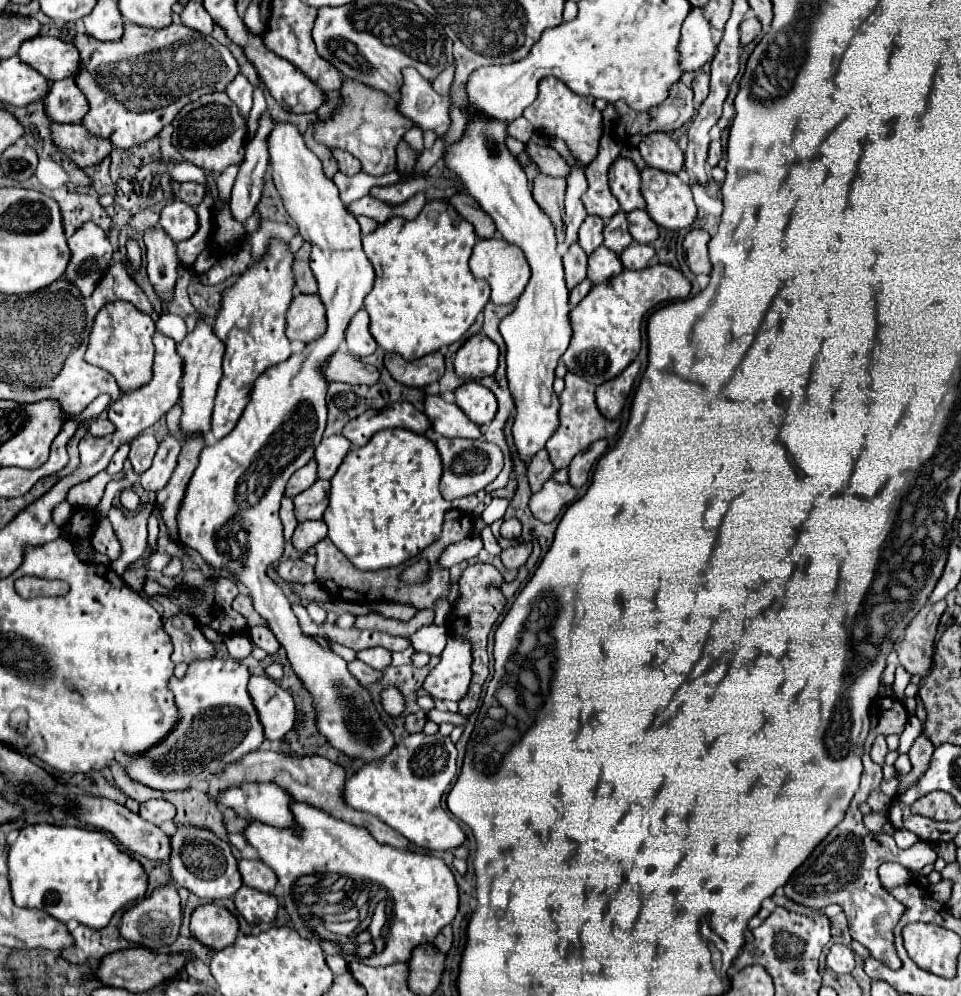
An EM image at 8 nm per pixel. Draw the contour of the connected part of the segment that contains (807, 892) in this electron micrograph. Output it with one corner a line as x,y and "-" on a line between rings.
878,697
872,703
870,715
872,715
872,729
870,729
870,735
868,735
866,747
864,747
864,757
862,757
864,773
862,773
860,789
856,791
856,795
850,803
850,809
846,811
846,817
812,851
812,855
792,873
792,877
784,885
784,895
790,901
794,901
802,907
808,907
808,909
824,909
826,905
832,905
832,903
840,905
844,909
848,925
850,925
850,937
854,941
862,943
874,959
882,961
890,969
900,969
902,963
892,947
892,929
896,927
900,917
906,913
906,907
882,887
882,883
878,879
878,867
886,861
894,861
894,863
904,865
912,873
920,873
922,867
926,863
934,863
938,855
924,841
918,841
916,845
912,845
912,849
898,849
898,845
886,847
882,843
882,835
876,835
870,829
866,829
866,825
862,821
862,813
860,813
858,805
864,803
866,797
870,795
870,791
878,789
882,783
882,767
878,767
876,763
870,761
870,747
872,747
876,735
902,733
908,723
906,707
894,697

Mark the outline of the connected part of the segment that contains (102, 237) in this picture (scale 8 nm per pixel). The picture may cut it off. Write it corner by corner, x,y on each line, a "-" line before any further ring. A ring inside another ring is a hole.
88,221
68,239
68,245
72,259
66,269
66,279
80,287
82,295
90,295
112,261
108,235
94,221

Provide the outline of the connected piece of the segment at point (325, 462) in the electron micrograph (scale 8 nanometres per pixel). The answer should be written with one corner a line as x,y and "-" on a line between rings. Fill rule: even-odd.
342,435
322,439
314,457
318,465
318,479
330,479
336,473
342,459
346,457
348,449
350,449
350,441
346,441
346,437

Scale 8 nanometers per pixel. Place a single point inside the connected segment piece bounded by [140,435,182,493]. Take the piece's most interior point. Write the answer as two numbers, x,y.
166,457

